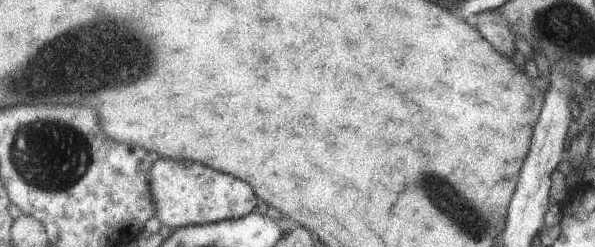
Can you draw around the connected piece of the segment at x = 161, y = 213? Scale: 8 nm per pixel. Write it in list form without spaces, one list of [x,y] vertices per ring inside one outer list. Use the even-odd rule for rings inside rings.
[[[164,158],[154,164],[152,176],[154,198],[158,207],[157,216],[162,224],[172,230],[244,218],[252,214],[260,204],[260,196],[251,184],[200,162],[176,162]]]

